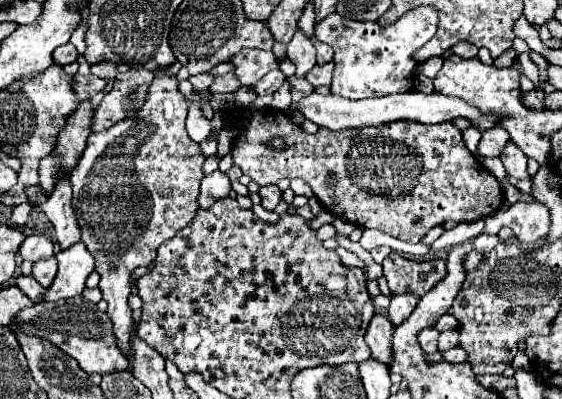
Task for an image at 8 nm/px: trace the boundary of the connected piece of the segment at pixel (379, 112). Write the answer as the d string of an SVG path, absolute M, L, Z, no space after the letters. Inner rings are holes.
M407 91L399 95L389 95L389 97L379 97L379 99L359 99L359 101L349 101L337 95L319 95L311 93L305 97L299 107L297 107L305 119L315 121L319 127L327 127L331 131L343 131L343 129L359 129L359 127L373 127L373 125L385 125L393 121L421 121L421 123L443 123L451 121L455 117L467 117L477 129L485 131L491 129L497 123L497 115L491 113L481 113L479 109L473 109L473 105L457 99L457 97L445 97L441 93L421 93L421 91Z

